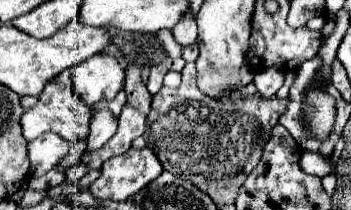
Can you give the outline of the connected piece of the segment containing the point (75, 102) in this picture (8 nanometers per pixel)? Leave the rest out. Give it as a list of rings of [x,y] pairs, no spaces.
[[[75,66],[67,68],[66,72],[62,72],[60,76],[56,76],[52,82],[46,84],[46,88],[42,90],[42,94],[38,96],[38,104],[30,110],[26,110],[20,118],[22,122],[22,132],[24,138],[34,140],[46,132],[54,132],[60,138],[68,140],[68,142],[78,142],[78,140],[86,140],[90,134],[90,118],[92,118],[92,108],[88,108],[82,98],[78,98],[72,90],[72,72]]]

